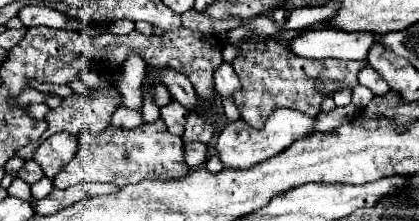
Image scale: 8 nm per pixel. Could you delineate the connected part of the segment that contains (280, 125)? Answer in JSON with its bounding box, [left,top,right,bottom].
[218,107,318,169]

